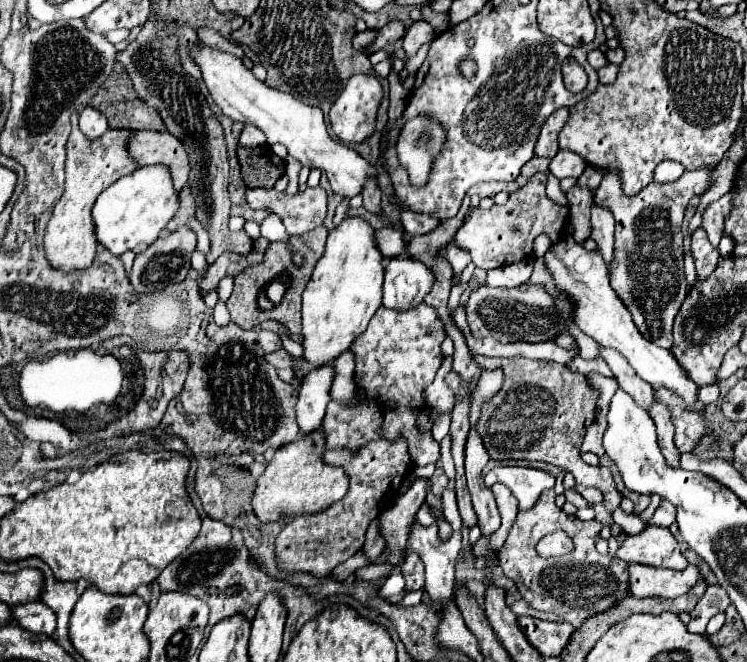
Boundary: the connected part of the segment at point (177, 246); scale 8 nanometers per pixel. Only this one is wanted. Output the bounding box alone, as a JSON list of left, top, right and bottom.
[127,226,197,293]

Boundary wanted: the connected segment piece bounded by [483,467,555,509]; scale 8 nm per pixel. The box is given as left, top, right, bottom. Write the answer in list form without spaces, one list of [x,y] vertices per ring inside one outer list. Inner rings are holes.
[[[493,467],[483,479],[487,487],[495,485],[495,481],[507,485],[517,497],[519,509],[531,509],[541,491],[555,486],[555,477],[529,467]]]

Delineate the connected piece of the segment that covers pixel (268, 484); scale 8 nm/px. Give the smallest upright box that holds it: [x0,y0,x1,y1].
[251,431,349,523]

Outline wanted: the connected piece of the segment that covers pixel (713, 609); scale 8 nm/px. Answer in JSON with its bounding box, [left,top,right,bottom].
[689,585,729,633]

